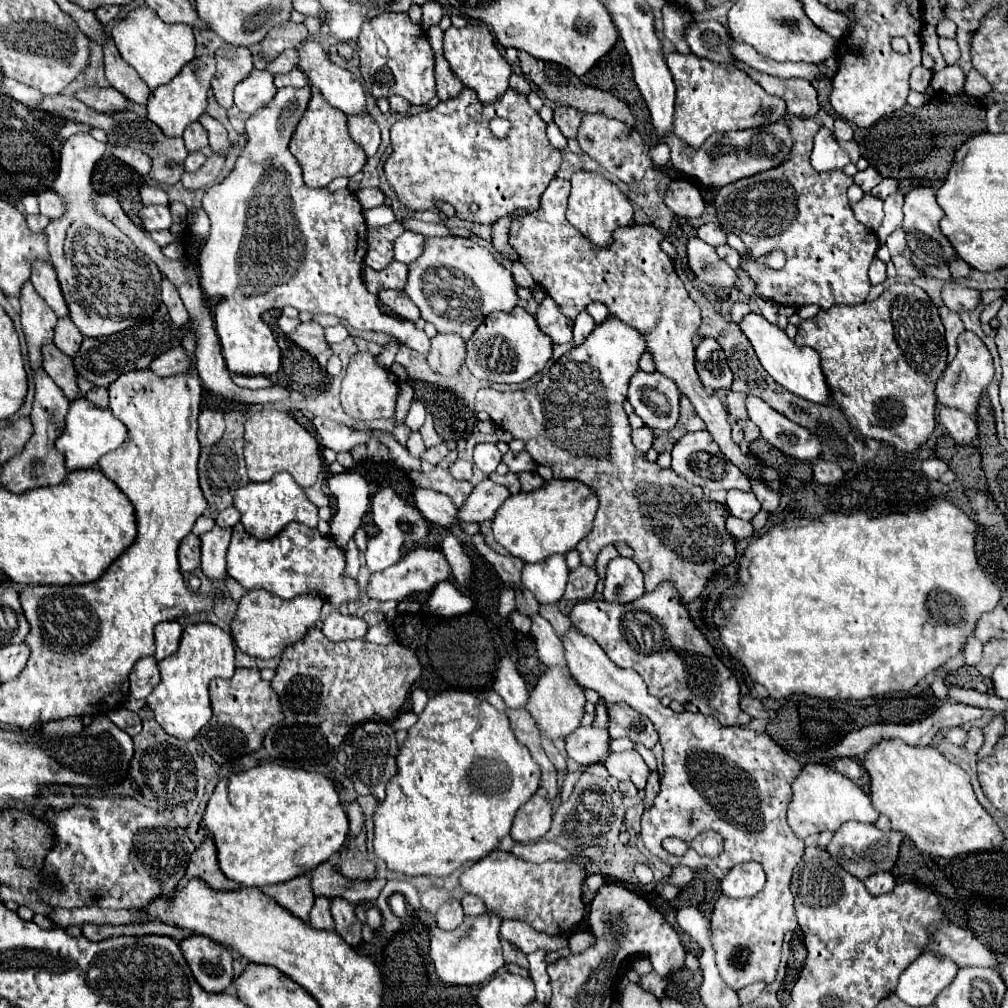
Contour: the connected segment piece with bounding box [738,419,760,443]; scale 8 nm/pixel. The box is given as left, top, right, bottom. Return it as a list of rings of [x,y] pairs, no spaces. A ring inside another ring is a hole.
[[[748,419],[748,421],[738,421],[740,423],[740,427],[742,427],[742,431],[744,431],[744,437],[746,437],[746,443],[752,443],[752,441],[756,441],[758,437],[760,437],[760,431],[758,431],[758,427]]]

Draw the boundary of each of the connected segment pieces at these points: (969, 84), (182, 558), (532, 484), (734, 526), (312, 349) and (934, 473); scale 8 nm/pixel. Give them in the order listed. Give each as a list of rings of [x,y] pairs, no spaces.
[[[971,69],[966,76],[964,92],[970,96],[981,97],[993,91],[987,80],[975,69]]]
[[[188,533],[178,547],[178,561],[182,573],[192,573],[200,567],[200,541],[194,533]]]
[[[520,473],[518,477],[522,483],[522,491],[534,491],[544,485],[544,479],[538,473]]]
[[[728,517],[726,525],[728,525],[728,531],[736,539],[746,539],[746,537],[752,537],[754,535],[754,527],[748,521],[742,521],[742,519],[736,519],[736,517]]]
[[[308,321],[308,323],[302,323],[292,335],[290,339],[302,347],[304,351],[308,351],[310,355],[320,355],[326,347],[330,347],[324,339],[324,327],[318,325],[316,321]]]
[[[930,457],[930,459],[922,461],[922,471],[932,479],[940,479],[948,471],[948,465],[936,457]]]

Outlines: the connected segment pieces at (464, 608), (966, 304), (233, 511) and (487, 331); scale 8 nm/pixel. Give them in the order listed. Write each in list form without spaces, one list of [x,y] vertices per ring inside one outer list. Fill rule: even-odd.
[[[444,581],[438,583],[428,601],[424,603],[424,611],[438,615],[438,617],[454,617],[454,615],[462,615],[468,613],[474,607],[474,601],[468,593],[460,591],[452,581]]]
[[[950,281],[942,287],[942,301],[952,311],[968,311],[980,303],[980,293],[956,281]]]
[[[234,505],[228,507],[228,509],[224,509],[224,511],[220,511],[218,517],[216,517],[216,523],[220,527],[234,527],[238,521],[240,521],[240,511]]]
[[[522,307],[510,313],[490,313],[466,341],[466,365],[478,379],[490,383],[522,383],[542,371],[552,357],[552,339],[540,331],[536,319]]]

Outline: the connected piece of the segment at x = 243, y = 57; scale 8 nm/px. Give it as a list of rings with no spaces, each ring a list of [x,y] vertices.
[[[224,43],[216,49],[216,75],[212,79],[212,93],[216,101],[230,109],[234,105],[232,91],[252,71],[252,55],[246,47],[236,47]]]

